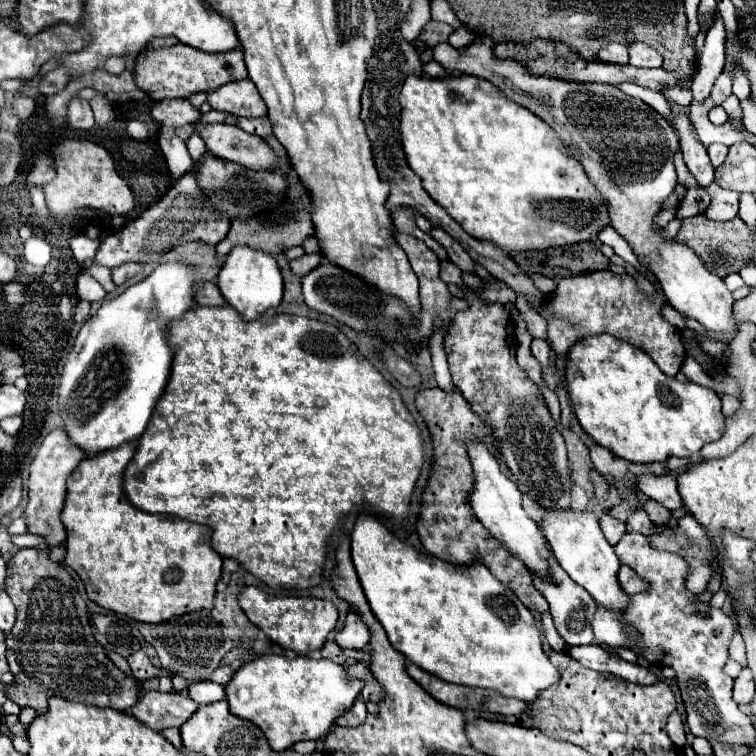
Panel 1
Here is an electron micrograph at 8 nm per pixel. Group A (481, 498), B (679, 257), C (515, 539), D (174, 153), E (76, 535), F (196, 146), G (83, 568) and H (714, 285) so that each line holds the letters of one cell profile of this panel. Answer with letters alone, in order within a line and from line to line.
A C
B H
D
E G
F

